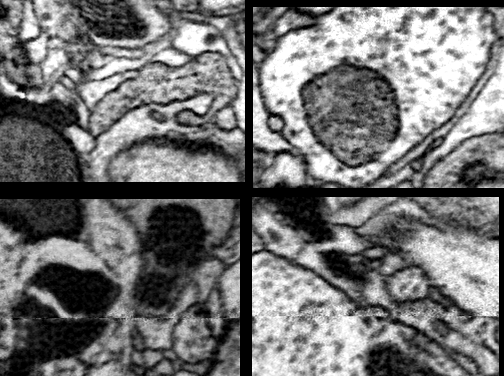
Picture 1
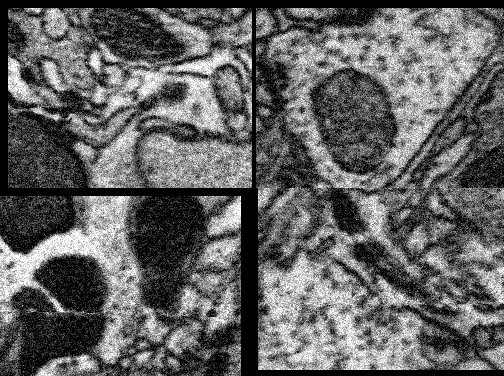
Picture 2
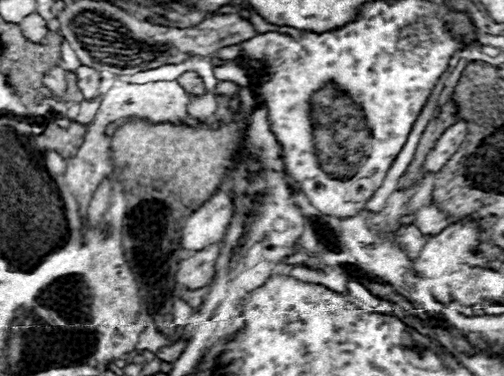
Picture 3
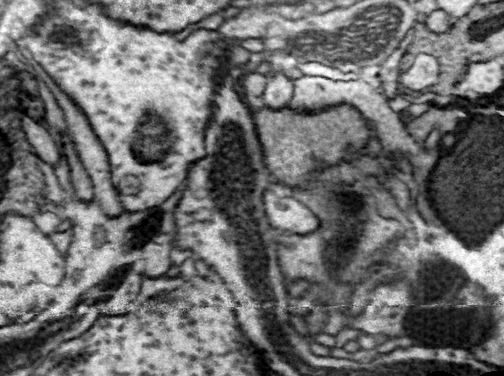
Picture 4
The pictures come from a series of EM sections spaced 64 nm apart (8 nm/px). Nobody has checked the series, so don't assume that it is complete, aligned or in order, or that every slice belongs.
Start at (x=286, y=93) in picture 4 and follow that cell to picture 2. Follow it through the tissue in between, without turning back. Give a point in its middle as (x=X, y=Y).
(x=237, y=122)

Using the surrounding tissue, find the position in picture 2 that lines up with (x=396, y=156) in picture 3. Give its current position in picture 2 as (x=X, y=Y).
(x=410, y=157)

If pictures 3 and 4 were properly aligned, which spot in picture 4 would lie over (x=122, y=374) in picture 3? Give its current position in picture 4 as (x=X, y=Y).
(x=370, y=356)

